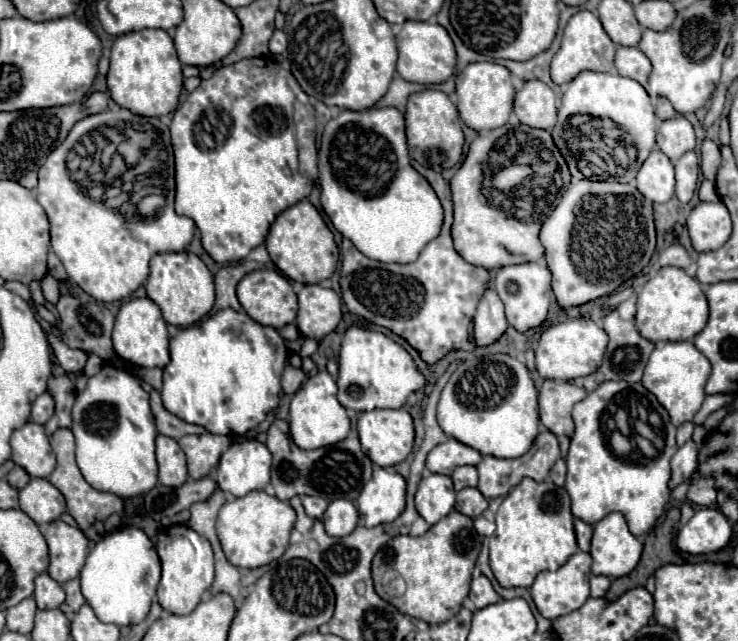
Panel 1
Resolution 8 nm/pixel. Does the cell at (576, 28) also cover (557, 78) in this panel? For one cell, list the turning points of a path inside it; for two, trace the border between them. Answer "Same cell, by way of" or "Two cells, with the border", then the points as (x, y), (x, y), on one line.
Same cell, by way of (573, 66)

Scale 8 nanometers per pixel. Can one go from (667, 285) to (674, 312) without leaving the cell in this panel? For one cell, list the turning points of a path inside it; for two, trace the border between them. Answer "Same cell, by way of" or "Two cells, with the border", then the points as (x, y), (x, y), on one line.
Same cell, by way of (670, 299)

